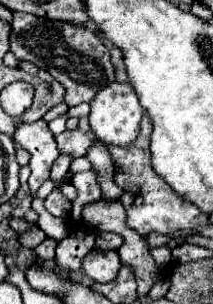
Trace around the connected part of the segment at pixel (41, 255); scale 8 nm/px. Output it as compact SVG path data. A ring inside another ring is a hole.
M46 238L40 246L36 246L36 260L34 262L40 262L40 264L44 264L46 260L50 260L50 258L54 258L54 250L58 248L58 240L54 240L54 238Z

